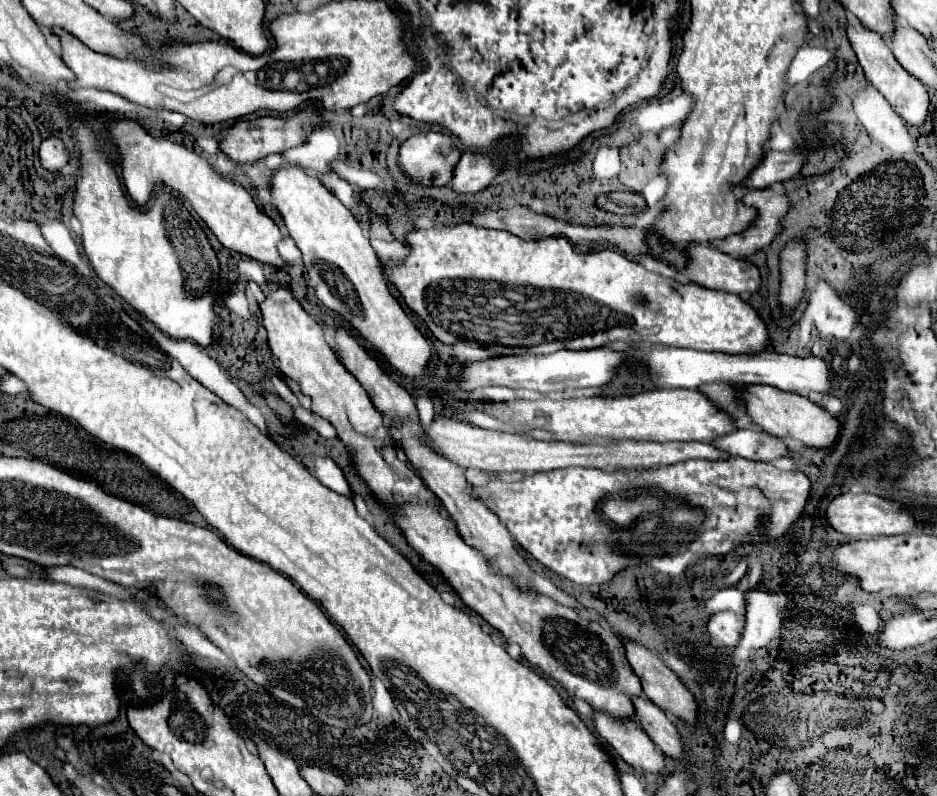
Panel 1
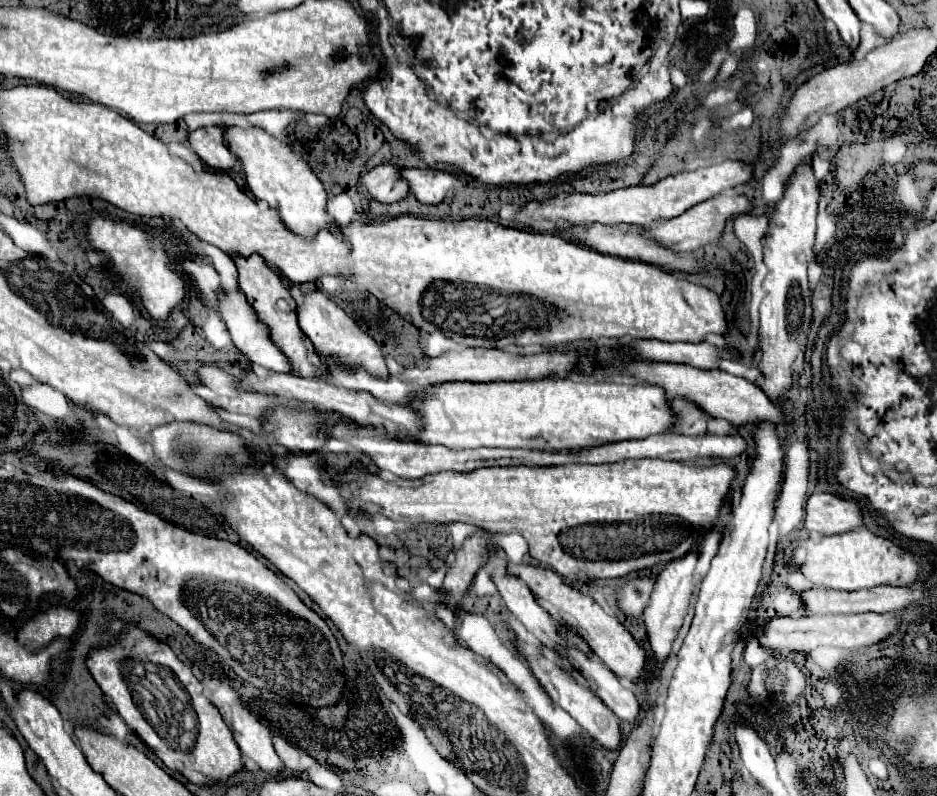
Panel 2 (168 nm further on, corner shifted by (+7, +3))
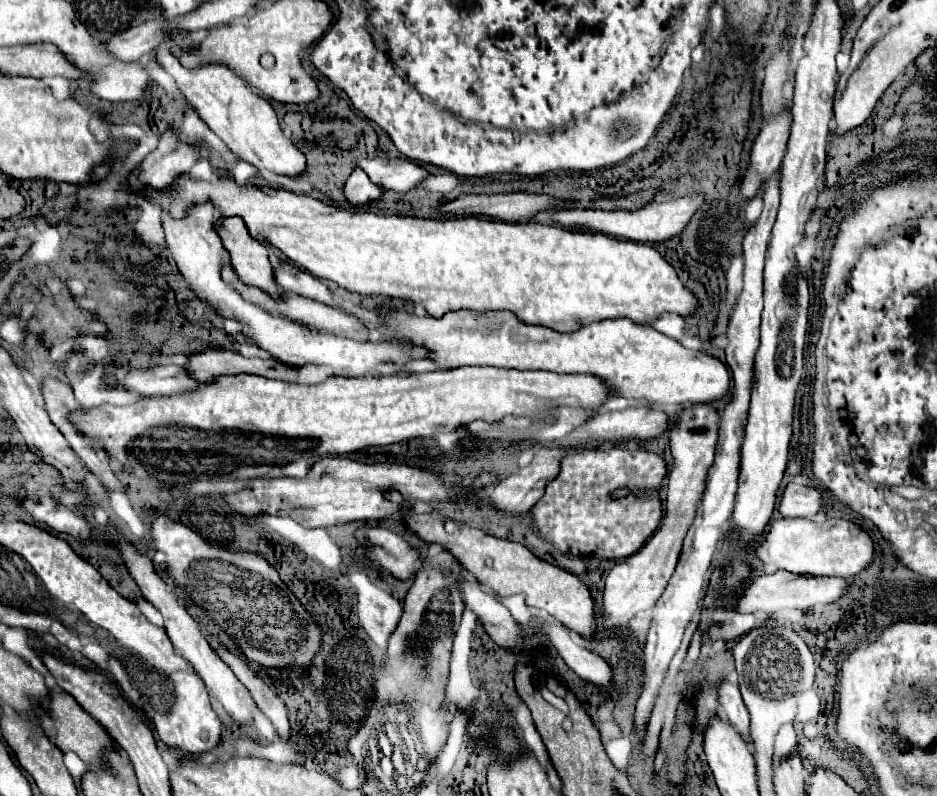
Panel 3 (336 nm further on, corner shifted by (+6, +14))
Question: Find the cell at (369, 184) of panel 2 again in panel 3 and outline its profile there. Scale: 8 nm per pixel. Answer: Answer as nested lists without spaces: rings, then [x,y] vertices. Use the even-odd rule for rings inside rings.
[[[355,169],[345,183],[345,197],[353,205],[363,205],[363,203],[375,201],[383,193],[385,193],[385,189],[381,185],[375,185],[363,169]]]

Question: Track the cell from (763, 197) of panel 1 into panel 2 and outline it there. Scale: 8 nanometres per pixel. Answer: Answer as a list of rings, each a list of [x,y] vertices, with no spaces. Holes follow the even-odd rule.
[[[714,196],[710,200],[704,200],[702,204],[696,204],[694,208],[688,208],[682,216],[670,218],[668,222],[656,226],[656,228],[646,228],[658,244],[666,244],[666,248],[674,248],[674,252],[694,252],[696,248],[704,244],[716,244],[720,240],[720,234],[724,230],[726,218],[742,212],[750,212],[752,204],[748,202],[746,196]]]

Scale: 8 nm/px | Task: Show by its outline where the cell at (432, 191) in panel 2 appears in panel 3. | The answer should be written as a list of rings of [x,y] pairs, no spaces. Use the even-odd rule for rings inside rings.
[[[361,159],[357,167],[365,169],[373,181],[383,185],[391,191],[411,191],[419,183],[423,183],[431,173],[421,167],[419,163],[413,163],[411,159]]]

